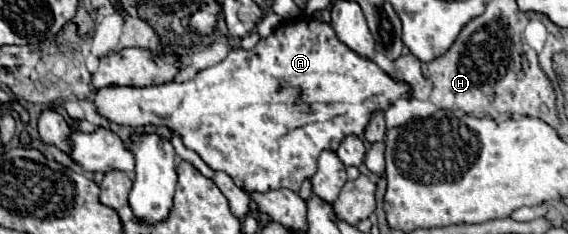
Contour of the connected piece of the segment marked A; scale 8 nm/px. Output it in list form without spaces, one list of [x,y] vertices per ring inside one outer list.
[[[302,16],[296,20],[286,20],[268,38],[262,38],[252,50],[230,50],[224,62],[202,70],[188,82],[170,82],[148,88],[102,88],[102,92],[94,94],[94,104],[98,106],[98,114],[114,124],[126,124],[132,128],[164,124],[176,130],[186,148],[198,152],[212,170],[228,174],[236,186],[246,192],[270,192],[280,188],[298,192],[302,182],[316,172],[316,160],[322,148],[336,150],[338,146],[282,148],[282,136],[314,122],[338,124],[342,128],[342,138],[352,134],[362,136],[366,120],[370,120],[370,112],[374,112],[374,108],[386,110],[392,100],[408,96],[408,92],[410,88],[406,88],[406,84],[398,84],[374,62],[364,60],[356,52],[350,52],[350,48],[346,48],[346,44],[336,38],[336,32],[330,24]]]

